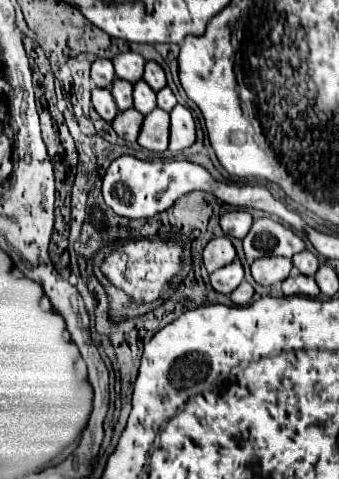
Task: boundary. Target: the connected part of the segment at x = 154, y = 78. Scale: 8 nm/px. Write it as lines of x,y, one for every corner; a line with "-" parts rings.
148,61
146,63
146,69
144,69
144,77
142,77
154,91
160,91
162,87
166,87
166,75
164,75
164,69
154,63
154,61

